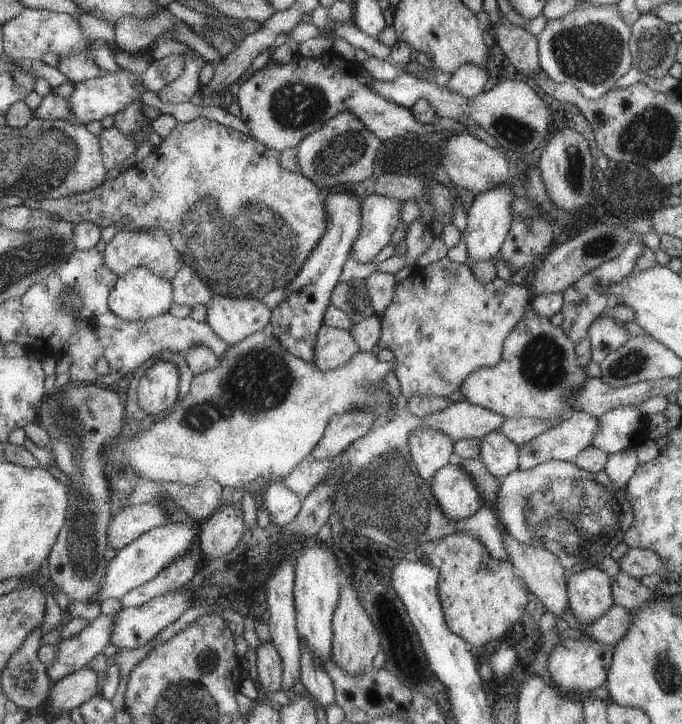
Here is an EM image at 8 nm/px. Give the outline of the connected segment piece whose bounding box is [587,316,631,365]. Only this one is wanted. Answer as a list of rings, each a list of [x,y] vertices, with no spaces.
[[[610,317],[599,318],[589,327],[587,338],[592,344],[591,362],[601,364],[610,352],[622,347],[631,336],[622,327],[622,322],[618,322]]]

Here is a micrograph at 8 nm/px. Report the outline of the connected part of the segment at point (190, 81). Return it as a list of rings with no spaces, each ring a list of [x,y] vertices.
[[[188,52],[184,58],[184,68],[180,76],[156,93],[163,103],[186,103],[200,92],[202,86],[200,72],[207,62],[199,54],[193,52]]]

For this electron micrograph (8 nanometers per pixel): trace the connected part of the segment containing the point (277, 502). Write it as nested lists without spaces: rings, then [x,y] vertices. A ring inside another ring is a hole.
[[[277,482],[268,487],[264,495],[264,503],[270,512],[271,522],[283,529],[293,522],[301,510],[306,495],[298,496],[287,490],[283,482]]]

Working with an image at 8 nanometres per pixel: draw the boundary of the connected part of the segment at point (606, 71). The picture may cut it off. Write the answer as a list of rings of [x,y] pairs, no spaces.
[[[588,5],[585,9],[567,13],[563,18],[548,21],[546,28],[537,35],[539,66],[556,83],[572,84],[581,96],[597,100],[614,89],[616,82],[630,70],[633,64],[631,38],[632,29],[624,22],[616,5]]]

